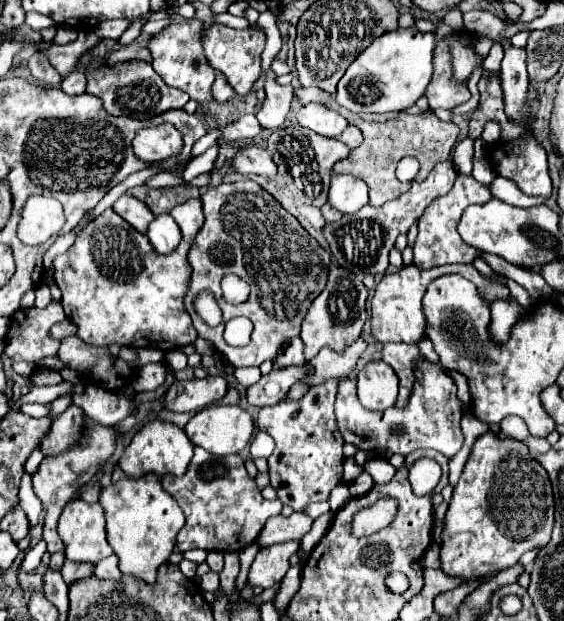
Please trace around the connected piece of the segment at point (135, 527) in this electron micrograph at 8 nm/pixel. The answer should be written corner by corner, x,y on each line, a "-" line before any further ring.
146,474
142,478
122,478
112,482
102,490
100,504
106,516
108,542
118,556
120,572
144,582
154,582
158,568
168,560
176,544
176,534
184,526
184,514
176,500
162,488
156,474

